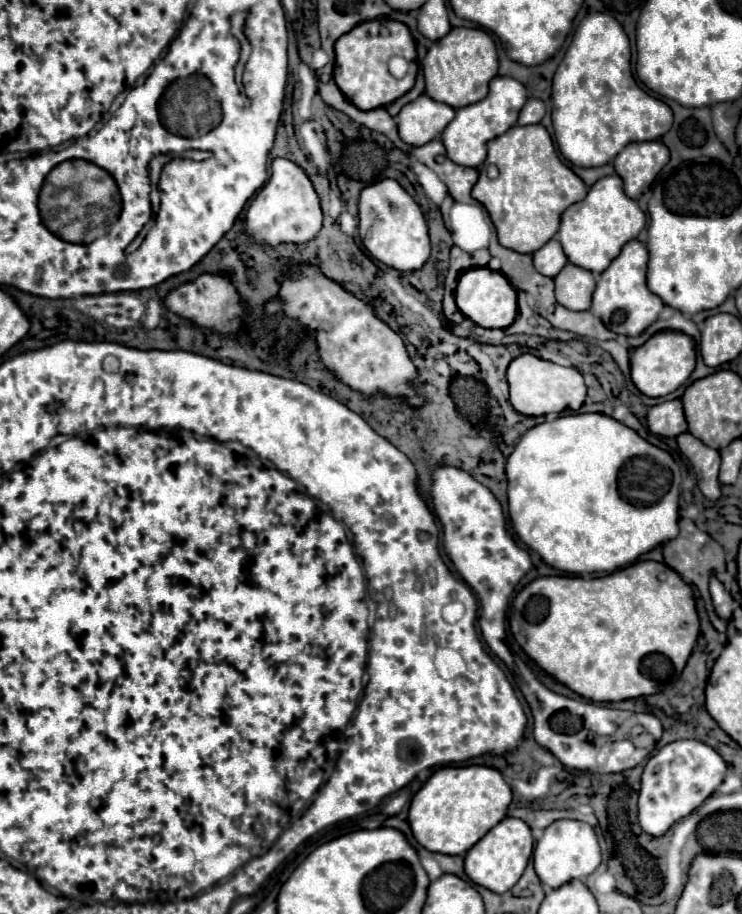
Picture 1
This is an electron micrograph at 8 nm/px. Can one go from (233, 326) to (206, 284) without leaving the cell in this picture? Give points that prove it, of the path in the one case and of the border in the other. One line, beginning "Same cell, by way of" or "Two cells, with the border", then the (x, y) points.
Same cell, by way of (218, 307)

